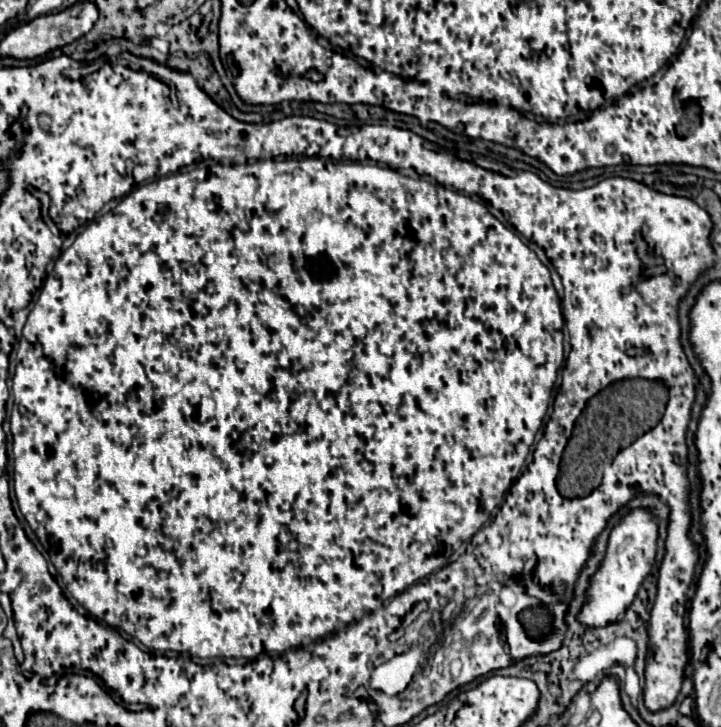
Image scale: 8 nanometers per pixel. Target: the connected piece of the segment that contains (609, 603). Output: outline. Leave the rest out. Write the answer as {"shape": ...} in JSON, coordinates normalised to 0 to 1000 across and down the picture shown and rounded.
{"shape":[[[882,699],[863,710],[863,715],[846,729],[843,751],[838,770],[827,790],[816,798],[818,806],[813,809],[813,828],[802,842],[802,856],[813,864],[838,864],[857,853],[860,845],[882,823],[882,814],[893,795],[903,788],[910,765],[910,743],[913,743],[913,718],[902,699]]]}

